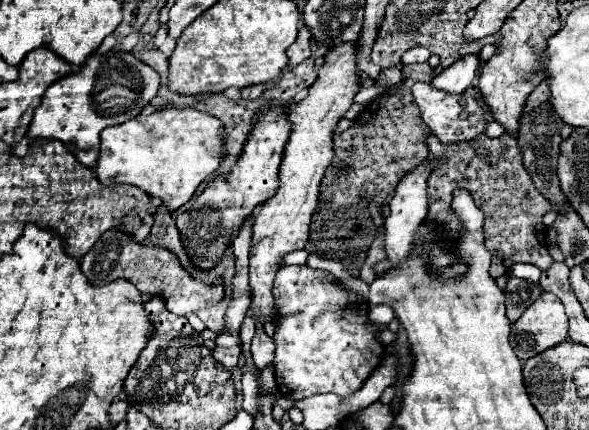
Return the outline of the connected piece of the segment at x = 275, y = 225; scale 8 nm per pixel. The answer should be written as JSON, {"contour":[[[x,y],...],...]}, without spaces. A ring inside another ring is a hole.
{"contour":[[[338,44],[330,48],[316,82],[308,90],[308,96],[294,104],[294,108],[290,106],[288,120],[292,122],[292,138],[284,148],[284,158],[280,164],[280,188],[276,196],[266,200],[254,212],[254,234],[250,246],[250,300],[254,312],[264,316],[264,322],[274,320],[270,314],[274,308],[272,284],[280,268],[280,260],[286,252],[302,250],[308,242],[310,220],[320,196],[320,180],[334,158],[332,128],[352,106],[354,94],[358,92],[358,74],[354,62],[356,50],[356,44]]]}

